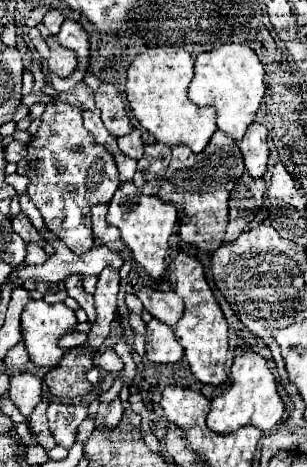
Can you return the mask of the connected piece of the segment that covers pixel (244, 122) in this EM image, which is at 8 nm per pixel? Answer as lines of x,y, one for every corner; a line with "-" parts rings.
224,44
212,52
198,54
188,98
198,106
214,106
218,128
232,140
242,140
254,122
264,96
264,68
254,50
246,44

